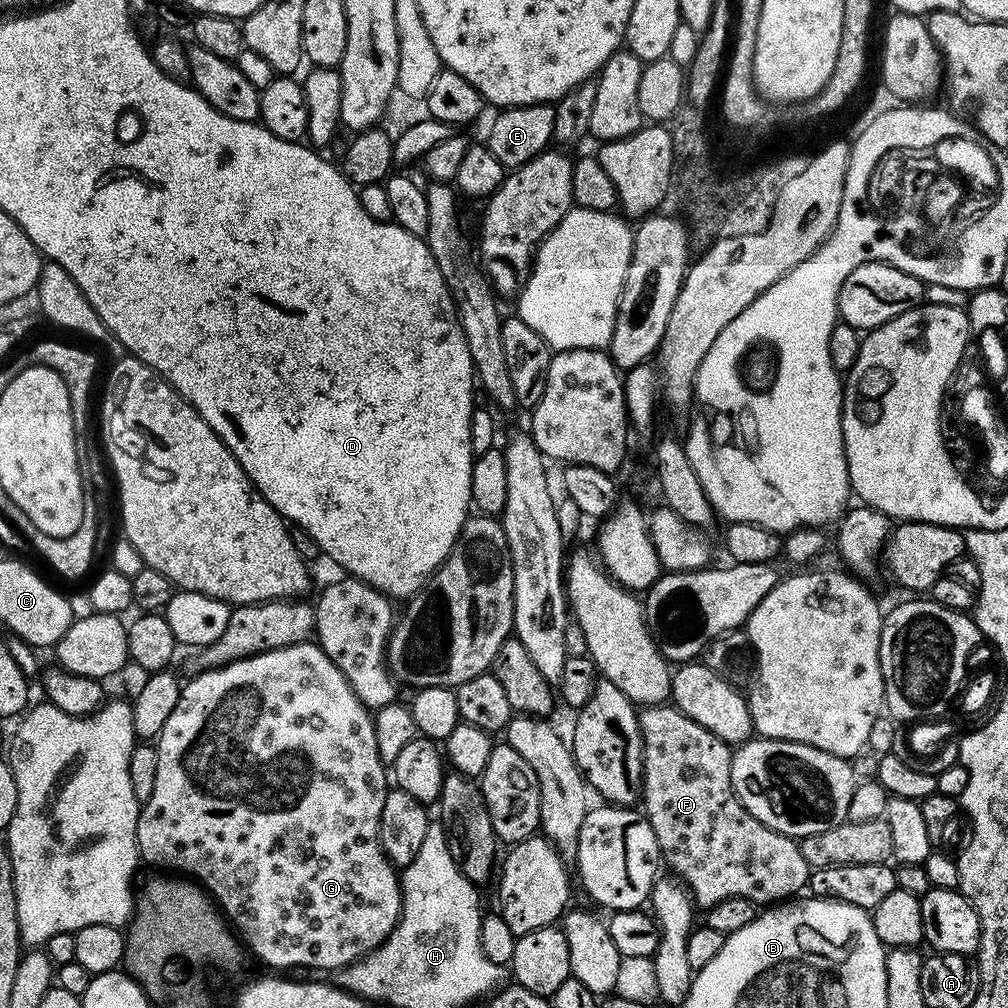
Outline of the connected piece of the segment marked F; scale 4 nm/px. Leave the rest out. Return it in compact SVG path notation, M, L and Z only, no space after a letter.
M668 702L641 707L638 715L640 717L640 733L644 735L642 812L647 816L650 825L654 828L654 834L657 835L661 857L666 861L667 866L669 864L677 873L672 872L690 889L693 901L704 910L714 907L718 902L726 902L726 898L746 898L747 900L753 900L758 906L772 906L777 902L787 901L789 898L803 893L800 891L803 888L805 891L806 885L809 883L810 867L806 858L803 857L799 843L793 837L758 822L758 818L754 818L754 814L750 814L750 810L746 810L746 806L742 806L740 800L733 799L734 793L732 779L730 778L733 749L730 745L722 738L710 734L710 730L706 730L706 726L698 726L698 722L694 722L694 718L686 718L686 714L682 714L682 710L678 710Z

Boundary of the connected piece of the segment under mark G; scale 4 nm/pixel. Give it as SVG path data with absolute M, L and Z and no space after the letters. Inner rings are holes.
M305 642L279 648L278 650L270 650L269 652L259 652L253 656L245 656L243 660L231 660L229 664L222 664L218 668L200 670L195 674L197 676L189 684L187 681L181 687L178 706L174 706L174 714L170 714L170 718L166 718L166 726L162 726L160 735L155 741L155 746L158 750L158 778L154 782L154 794L150 794L150 798L143 801L140 817L136 823L136 850L139 859L143 863L145 860L148 864L157 864L160 867L157 869L175 870L185 877L195 878L199 881L206 889L208 895L216 901L221 913L226 917L245 949L259 963L261 960L262 963L269 964L272 968L334 968L333 970L341 970L353 964L355 960L362 959L368 953L373 952L375 948L380 947L385 938L392 933L394 926L400 921L400 907L402 906L398 868L389 860L385 846L380 843L380 819L382 818L382 808L386 803L390 789L390 776L386 771L383 758L378 754L378 738L374 738L373 713L356 697L350 682L342 674L342 670L338 670L338 666L334 666L334 662L320 649L319 643L316 642Z

